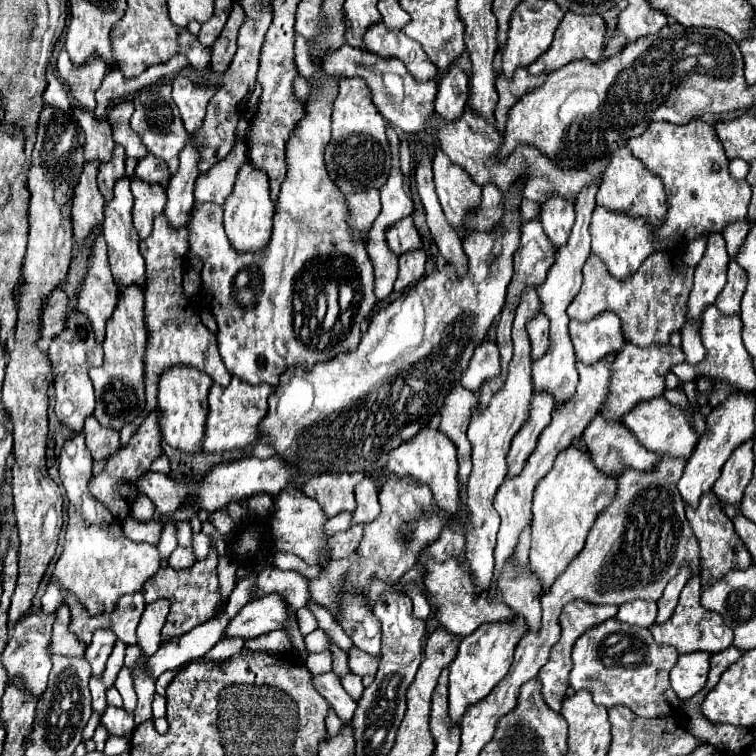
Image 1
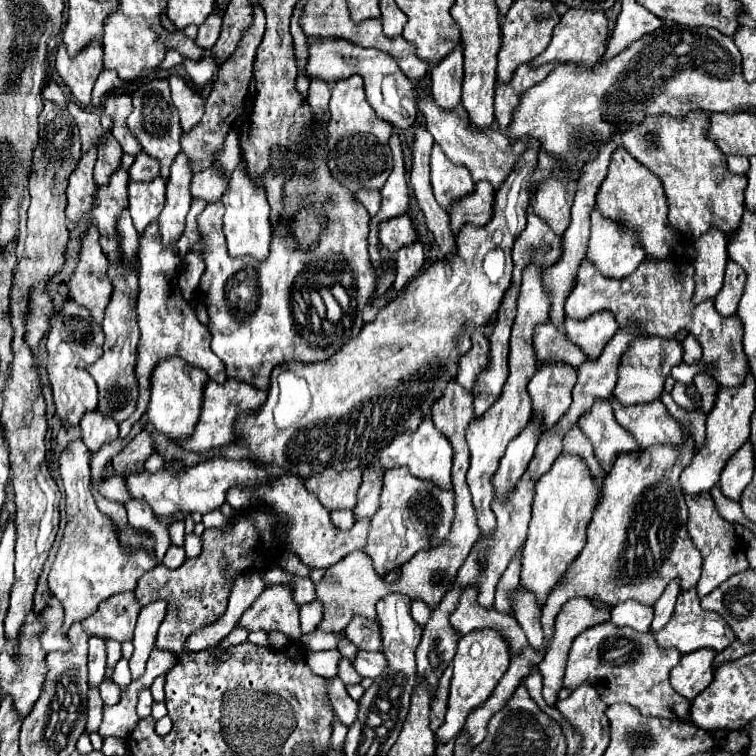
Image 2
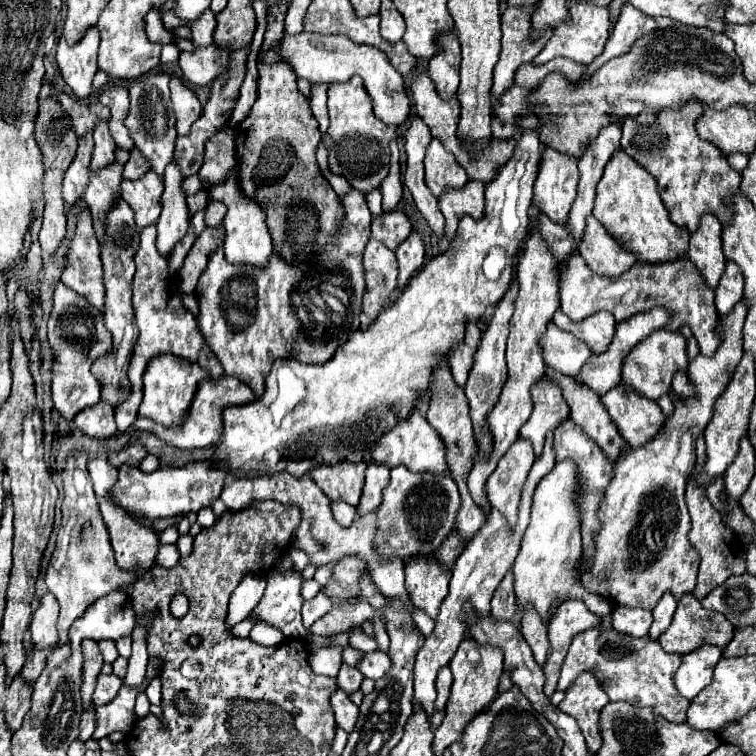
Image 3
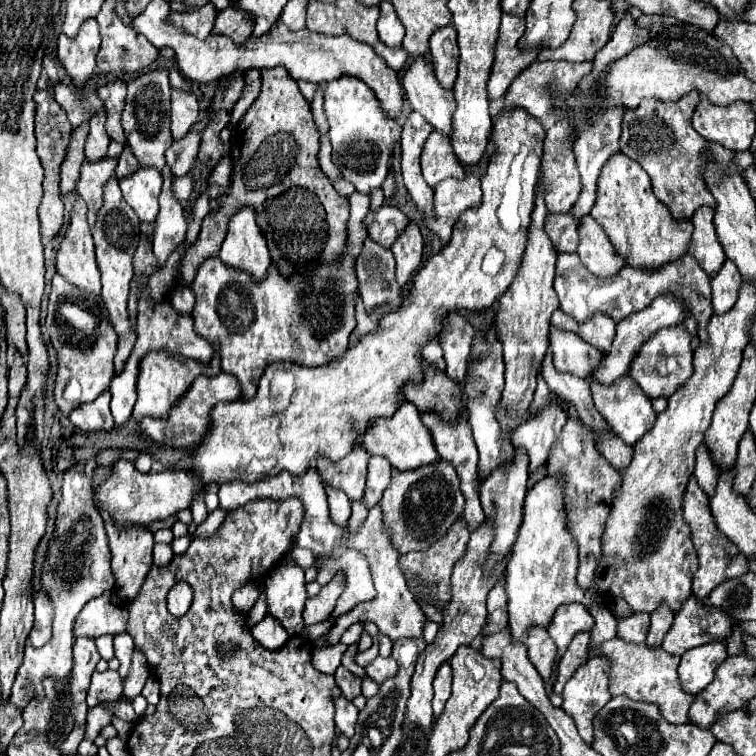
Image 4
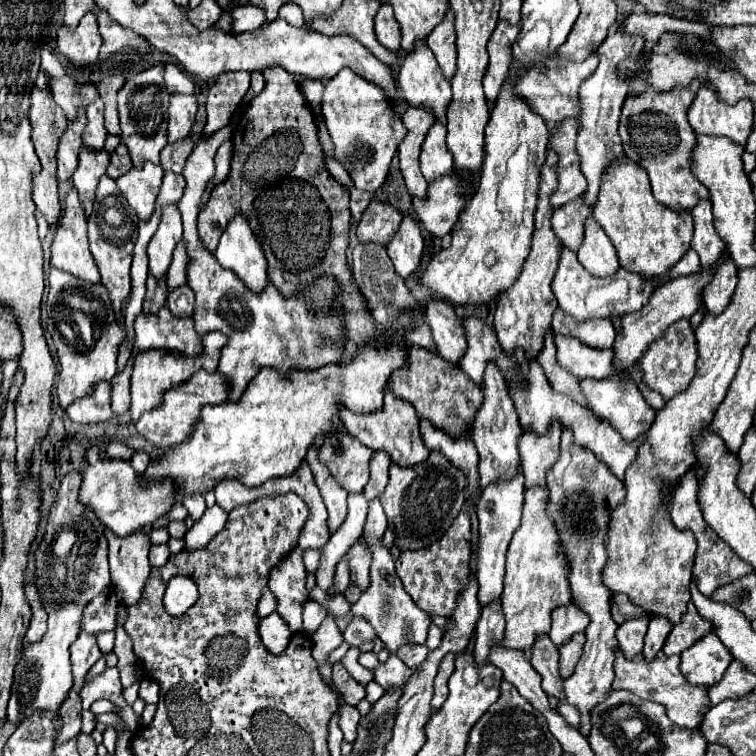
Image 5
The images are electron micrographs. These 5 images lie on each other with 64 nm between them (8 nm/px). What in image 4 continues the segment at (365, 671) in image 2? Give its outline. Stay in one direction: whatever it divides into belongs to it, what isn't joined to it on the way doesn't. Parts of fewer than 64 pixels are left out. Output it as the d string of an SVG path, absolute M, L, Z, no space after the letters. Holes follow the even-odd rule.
M378 656L372 664L366 666L366 674L378 684L386 682L386 678L394 678L394 674L398 674L398 670L400 670L398 662L392 656L388 656L388 658Z

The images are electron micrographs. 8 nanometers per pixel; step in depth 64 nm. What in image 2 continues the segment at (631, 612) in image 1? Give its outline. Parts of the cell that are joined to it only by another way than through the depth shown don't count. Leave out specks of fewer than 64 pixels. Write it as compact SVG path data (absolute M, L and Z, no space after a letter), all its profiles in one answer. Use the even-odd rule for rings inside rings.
M624 602L612 608L610 622L616 626L630 626L636 632L648 632L654 618L652 606L640 604L640 602Z

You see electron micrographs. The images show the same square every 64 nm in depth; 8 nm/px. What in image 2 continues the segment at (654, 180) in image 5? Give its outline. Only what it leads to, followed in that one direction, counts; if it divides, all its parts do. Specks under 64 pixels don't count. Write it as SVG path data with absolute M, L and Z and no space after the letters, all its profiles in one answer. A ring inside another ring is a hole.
M692 110L686 118L646 116L640 126L632 126L622 134L622 146L662 180L668 200L668 224L692 240L704 234L710 224L726 234L734 232L744 212L746 178L728 172L726 156L714 142L706 140L706 128L708 116L702 110Z

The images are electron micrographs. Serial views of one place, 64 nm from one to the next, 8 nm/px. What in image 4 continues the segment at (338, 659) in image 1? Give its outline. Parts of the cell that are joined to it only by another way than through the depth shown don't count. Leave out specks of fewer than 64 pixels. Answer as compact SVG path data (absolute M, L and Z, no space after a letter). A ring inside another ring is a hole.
M340 666L336 672L334 672L334 678L336 678L336 684L338 684L338 688L342 690L342 696L346 698L346 700L354 700L356 696L360 696L362 694L362 690L360 690L360 678L356 678L354 674L350 674L344 666Z

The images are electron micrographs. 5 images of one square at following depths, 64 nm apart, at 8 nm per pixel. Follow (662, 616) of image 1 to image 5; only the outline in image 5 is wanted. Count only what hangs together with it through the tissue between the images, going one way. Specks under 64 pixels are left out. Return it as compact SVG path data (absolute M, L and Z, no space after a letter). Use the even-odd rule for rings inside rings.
M652 616L650 618L650 626L648 626L648 632L646 632L646 638L644 638L644 658L650 662L656 658L656 654L662 650L668 634L672 630L672 624L666 620L666 618L660 618L660 616Z

